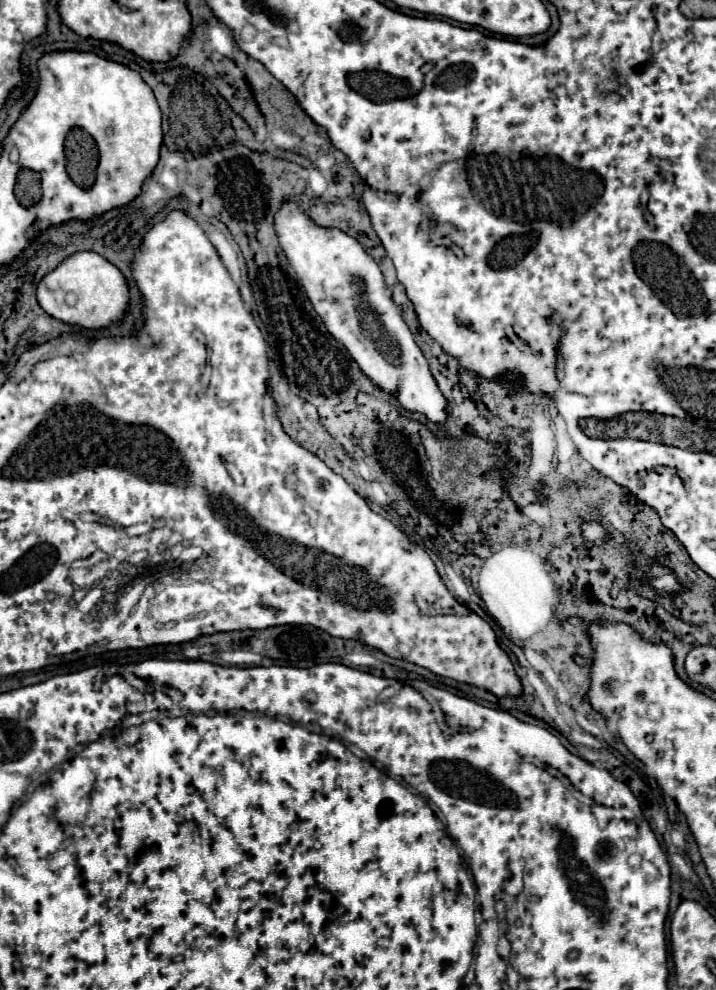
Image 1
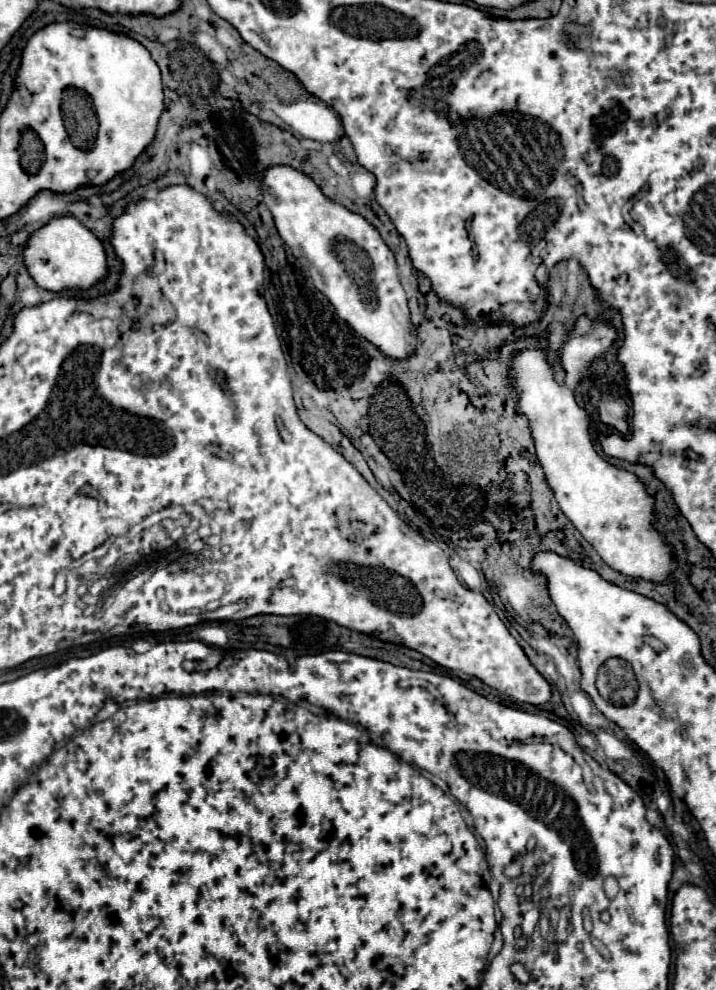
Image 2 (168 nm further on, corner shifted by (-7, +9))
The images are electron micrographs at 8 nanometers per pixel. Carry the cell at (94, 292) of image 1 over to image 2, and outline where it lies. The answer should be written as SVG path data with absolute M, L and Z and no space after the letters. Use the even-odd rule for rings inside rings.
M55 216L35 230L23 248L23 262L31 278L45 290L61 292L69 288L91 288L107 274L107 258L97 236L87 230L75 216Z

